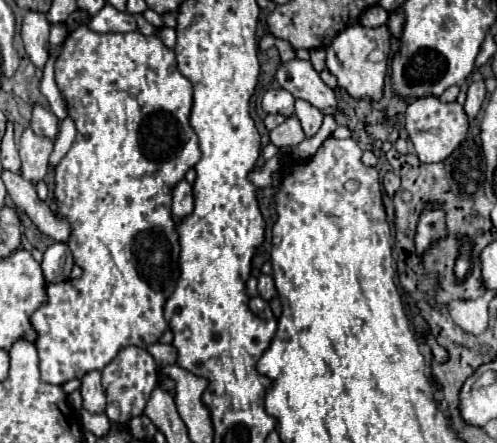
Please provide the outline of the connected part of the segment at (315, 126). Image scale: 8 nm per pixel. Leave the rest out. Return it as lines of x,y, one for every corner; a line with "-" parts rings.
296,101
296,111
294,115
300,119
302,129
306,133
306,139
314,137
322,125
322,113
318,109
314,109
308,101

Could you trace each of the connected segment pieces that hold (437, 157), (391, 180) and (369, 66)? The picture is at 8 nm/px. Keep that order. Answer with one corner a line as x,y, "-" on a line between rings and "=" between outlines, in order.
434,95
416,97
408,103
404,113
404,127
408,137
416,149
416,155
422,163
438,163
444,161
466,137
468,133
468,117
458,103
444,103
=
388,171
388,173
384,175
382,183
384,183
384,189
386,189
388,197
394,197
394,193
396,193
396,191
398,191
398,187
400,187
400,177
398,177
396,173
=
354,25
354,27
346,27
342,33
338,33
338,37
326,49
326,67
338,79
338,89
346,91
354,99
380,101
384,97
384,79
386,79
388,63
368,61
368,55
374,49
390,51
390,39
392,37
390,37
390,31
386,25
380,25
380,27

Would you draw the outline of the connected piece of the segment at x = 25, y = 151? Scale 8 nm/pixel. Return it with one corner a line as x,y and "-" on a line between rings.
30,127
22,133
18,143
20,157
22,157
22,177
38,183
48,173
48,159
54,149
54,141
48,137
36,135

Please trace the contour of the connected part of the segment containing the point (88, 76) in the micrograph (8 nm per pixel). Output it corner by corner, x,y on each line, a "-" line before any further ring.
82,25
66,37
62,55
56,59
54,69
56,69
58,89
60,89
60,93
64,95
64,99
68,103
68,115
74,119
76,131
78,131
70,151
64,155
64,159
54,169
54,179
56,179
56,183
54,183
54,201
58,205
58,217
68,221
68,225
70,225
68,247
74,255
74,263
82,267
82,277
48,285
46,287
48,301
44,305
40,305
30,315
30,323
32,323
32,329
38,333
36,349
38,349
38,357
40,357
42,381
52,383
52,385
62,385
70,379
82,379
84,373
88,373
88,371
104,369
104,365
108,365
122,347
128,347
128,345
148,347
150,343
156,343
158,337
166,331
166,321
164,321
164,313
162,313
164,311
164,301
174,291
174,285
176,285
176,279
178,279
178,235
176,235
176,223
174,223
172,211
170,211
172,187
180,179
184,179
184,173
200,159
202,153
198,149
198,137
196,137
194,129
188,123
190,109
192,109
192,85
178,71
174,51
168,49
156,35
146,37
138,31
100,35
100,33
90,31
86,25

